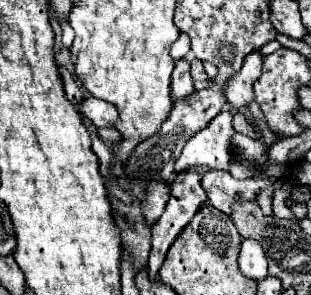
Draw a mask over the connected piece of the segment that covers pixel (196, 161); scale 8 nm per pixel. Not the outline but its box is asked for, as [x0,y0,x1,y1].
[176,113,234,171]

